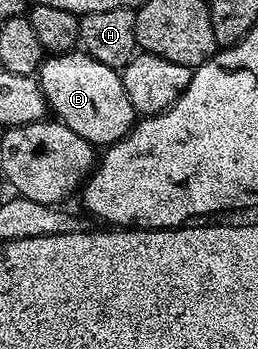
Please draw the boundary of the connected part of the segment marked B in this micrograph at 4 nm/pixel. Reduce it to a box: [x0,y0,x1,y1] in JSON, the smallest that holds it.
[38,49,138,144]

